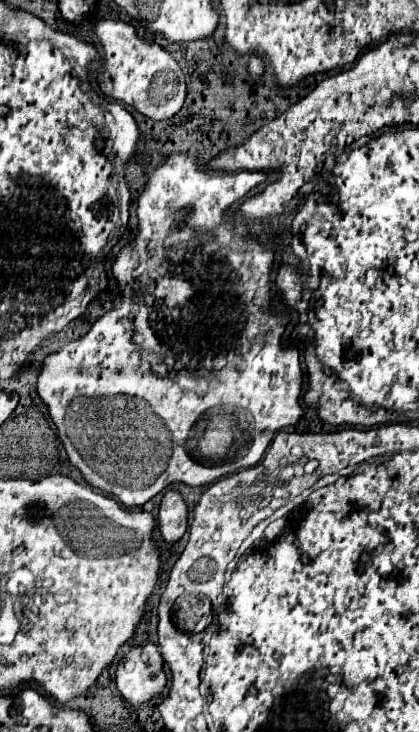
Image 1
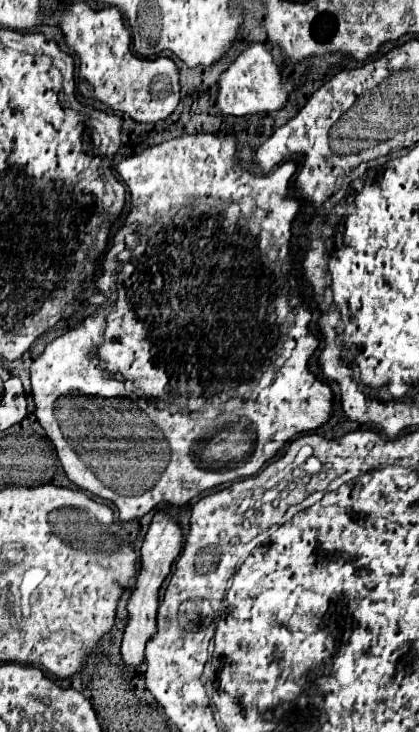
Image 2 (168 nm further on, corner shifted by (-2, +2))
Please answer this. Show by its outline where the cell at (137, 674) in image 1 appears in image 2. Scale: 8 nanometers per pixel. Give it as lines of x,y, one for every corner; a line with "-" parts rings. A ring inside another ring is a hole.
163,511
155,513
153,523
151,523
151,527
149,527
149,531
143,539
141,551
139,551
141,553
141,567
139,567
139,573
137,573
137,583
135,583
133,593
129,597
129,603
127,603
129,621
127,621
127,627
125,627
125,633
123,633
121,655
123,655
123,663
127,663
131,667
137,667
139,663
143,663
145,643
157,631
155,615
157,615
157,607
159,607
159,589
161,589
161,583
165,581
165,577
171,571
171,563
175,561
175,557
181,551
181,545
183,545
181,527
169,515
165,515

